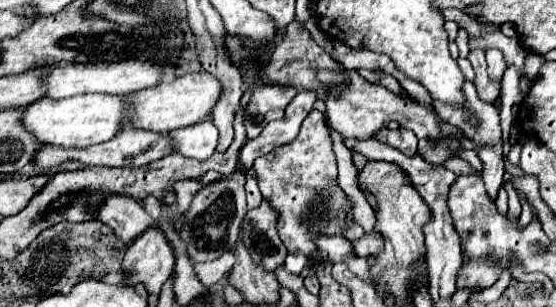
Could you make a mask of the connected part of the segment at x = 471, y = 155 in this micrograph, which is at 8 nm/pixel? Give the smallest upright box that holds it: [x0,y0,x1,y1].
[458,149,482,172]

